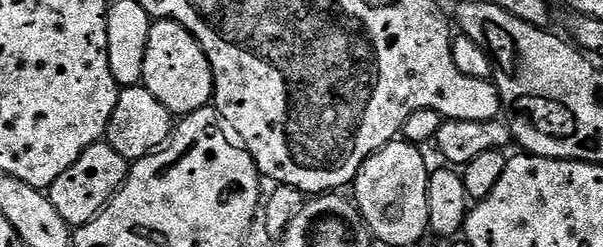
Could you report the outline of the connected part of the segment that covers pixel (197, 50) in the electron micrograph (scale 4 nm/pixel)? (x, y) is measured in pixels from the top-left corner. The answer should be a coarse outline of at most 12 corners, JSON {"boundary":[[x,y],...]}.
{"boundary":[[150,26],[143,85],[175,117],[210,106],[192,33]]}

